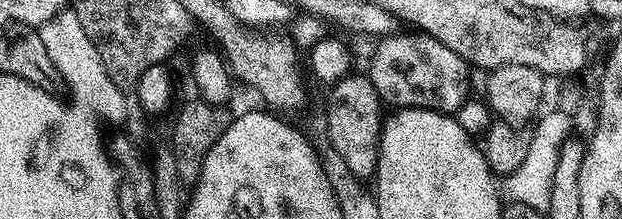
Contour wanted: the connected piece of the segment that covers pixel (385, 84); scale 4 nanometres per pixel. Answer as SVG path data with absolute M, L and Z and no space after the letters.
M395 32L377 39L374 55L370 58L368 77L376 88L379 98L390 108L404 110L434 110L437 114L457 115L458 110L466 103L470 90L471 67L452 48L444 48L440 40L430 34L421 32Z

